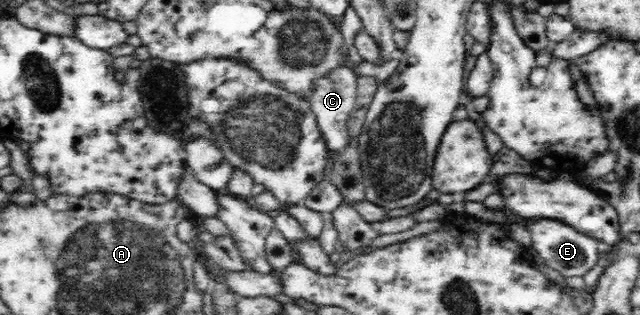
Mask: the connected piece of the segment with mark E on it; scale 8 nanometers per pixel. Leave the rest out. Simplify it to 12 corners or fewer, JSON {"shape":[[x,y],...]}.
{"shape":[[555,219],[529,227],[532,248],[562,277],[584,276],[601,242]]}

